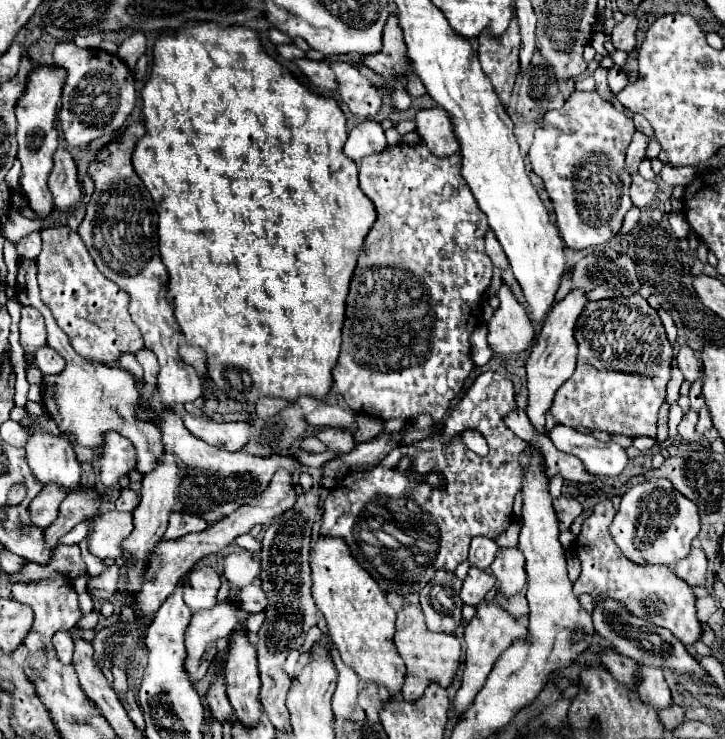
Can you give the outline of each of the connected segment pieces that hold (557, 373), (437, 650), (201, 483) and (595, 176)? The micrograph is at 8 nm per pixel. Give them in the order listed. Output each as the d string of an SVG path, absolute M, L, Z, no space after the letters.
M572 291L560 303L556 303L544 321L544 327L536 339L536 345L532 347L532 353L526 359L526 371L528 371L528 407L526 407L526 413L528 413L530 423L534 425L534 429L538 433L544 433L546 411L550 409L550 405L554 401L554 393L574 373L576 353L578 353L576 343L574 343L574 323L578 319L584 303L586 303L586 297L582 295L582 291Z
M404 605L398 611L394 645L406 663L406 679L402 685L402 699L406 699L406 701L418 699L424 693L424 689L428 687L428 683L438 683L442 687L448 687L460 665L460 653L462 653L460 641L454 635L430 631L424 623L422 609L414 607L414 605Z
M162 407L162 411L156 417L156 425L158 431L162 435L162 455L156 459L156 467L152 471L148 471L142 477L142 501L140 505L132 511L134 513L134 531L122 541L122 557L126 561L126 587L124 593L130 597L130 605L132 611L138 619L142 619L142 609L136 603L136 595L142 591L142 583L146 581L146 571L150 567L150 557L156 551L156 543L164 537L166 525L168 525L168 515L170 511L182 511L182 513L192 513L198 515L202 519L206 519L210 525L216 523L218 519L226 517L228 513L236 511L238 507L242 507L244 503L244 491L254 491L254 485L268 485L274 471L278 469L288 469L290 473L300 473L302 465L298 461L294 461L292 457L282 457L282 455L272 455L272 457L256 457L256 455L248 455L246 451L226 451L222 447L212 447L206 441L190 435L190 431L186 431L182 417L170 409L170 407Z
M574 91L562 109L546 111L536 125L534 141L528 149L528 159L532 171L542 177L546 191L552 199L554 213L558 217L556 225L564 243L570 249L586 249L592 245L602 245L618 235L626 211L632 207L630 201L630 173L626 171L624 157L634 135L634 121L630 115L618 111L610 101L602 99L598 91Z

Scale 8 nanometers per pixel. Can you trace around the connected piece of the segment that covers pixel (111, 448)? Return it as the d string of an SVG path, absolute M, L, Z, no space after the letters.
M106 435L106 443L100 447L104 457L92 459L90 465L98 469L100 481L110 487L118 483L122 477L130 473L130 469L136 467L136 455L134 445L128 439L122 439L122 435Z

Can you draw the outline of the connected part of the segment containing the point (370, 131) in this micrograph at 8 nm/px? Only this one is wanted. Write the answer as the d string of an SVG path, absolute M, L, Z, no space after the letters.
M376 121L358 123L348 133L348 141L344 145L344 153L354 161L358 161L366 155L380 153L382 149L386 149L386 137L384 137L380 123L376 123Z

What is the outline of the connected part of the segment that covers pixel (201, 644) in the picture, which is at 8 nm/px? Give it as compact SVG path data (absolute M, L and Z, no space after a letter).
M230 601L218 603L208 611L192 613L184 633L186 643L184 669L192 683L200 681L206 675L210 661L218 653L214 645L216 639L230 637L230 633L238 627L240 613L242 613L240 607Z

